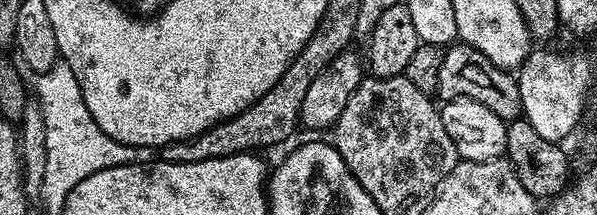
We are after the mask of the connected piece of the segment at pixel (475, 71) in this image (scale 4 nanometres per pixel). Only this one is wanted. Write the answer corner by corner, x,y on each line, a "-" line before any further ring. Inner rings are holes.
454,44
445,50
443,64
437,77
436,97
445,102
457,99
469,99
486,105
504,120
517,120
522,117
521,97
517,87
517,79
512,73
497,67
485,55
481,55
474,47
-
505,94
509,94
510,102
505,102

